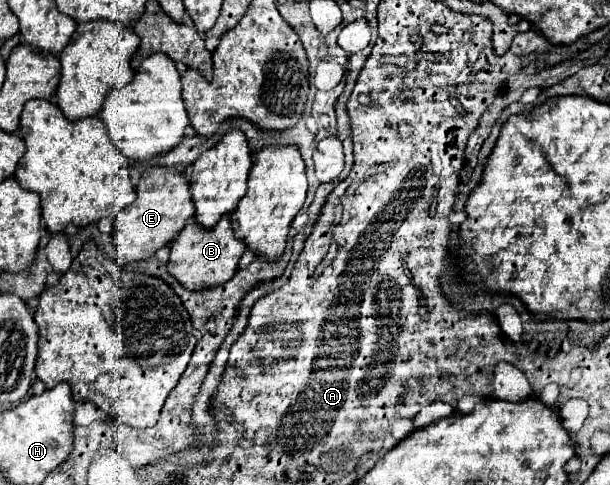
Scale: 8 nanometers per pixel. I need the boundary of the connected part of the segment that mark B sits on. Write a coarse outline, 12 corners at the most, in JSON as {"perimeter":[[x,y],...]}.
{"perimeter":[[222,217],[188,223],[168,271],[188,289],[228,281],[246,249]]}

